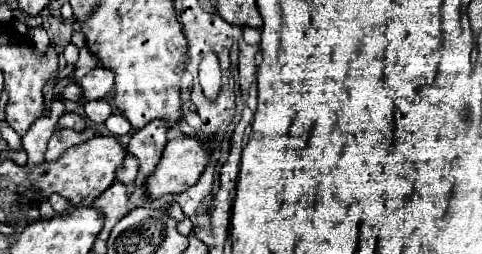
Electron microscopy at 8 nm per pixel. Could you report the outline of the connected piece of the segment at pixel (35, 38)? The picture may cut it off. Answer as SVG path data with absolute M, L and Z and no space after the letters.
M36 26L36 28L30 31L30 43L38 52L44 52L48 47L48 42L50 42L50 38L48 38L48 34L46 34L44 28Z

